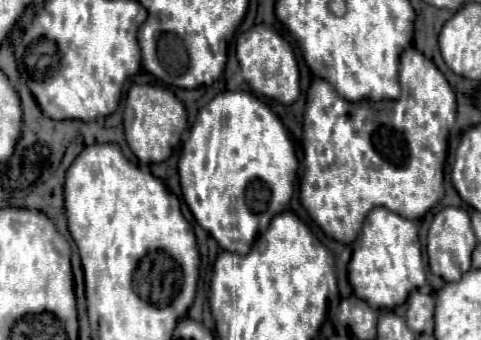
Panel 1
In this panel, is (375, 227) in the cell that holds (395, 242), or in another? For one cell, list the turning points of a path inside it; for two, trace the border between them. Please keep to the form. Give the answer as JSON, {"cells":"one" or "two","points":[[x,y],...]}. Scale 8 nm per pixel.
{"cells":"one","points":[[387,231]]}

